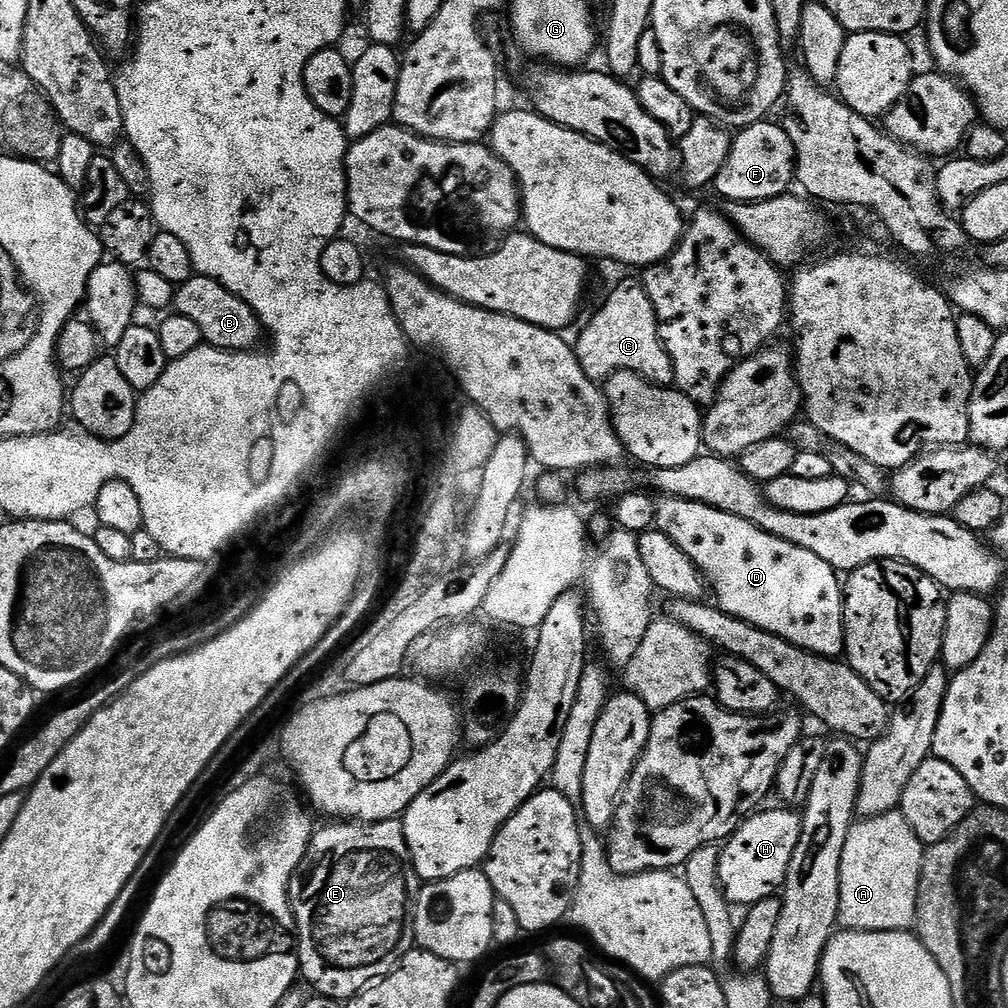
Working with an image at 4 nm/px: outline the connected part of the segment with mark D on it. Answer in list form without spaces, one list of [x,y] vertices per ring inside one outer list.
[[[660,496],[656,500],[655,527],[662,534],[666,534],[670,538],[670,542],[674,542],[674,546],[678,546],[678,550],[682,550],[682,554],[686,554],[686,558],[694,564],[701,576],[704,577],[710,592],[716,595],[714,597],[715,603],[726,614],[742,618],[770,634],[778,634],[778,638],[786,638],[786,642],[790,642],[799,648],[804,648],[807,652],[813,652],[815,656],[826,656],[829,658],[844,656],[844,589],[841,577],[836,569],[830,566],[830,562],[822,562],[822,558],[818,558],[818,554],[810,554],[810,550],[802,550],[802,546],[794,546],[794,542],[786,542],[782,538],[774,538],[774,534],[766,534],[766,530],[762,530],[734,514],[726,514],[722,510],[711,508],[702,502],[694,502],[686,498]]]

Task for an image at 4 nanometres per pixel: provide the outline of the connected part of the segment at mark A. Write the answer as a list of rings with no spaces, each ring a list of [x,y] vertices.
[[[898,810],[855,821],[847,832],[839,867],[839,927],[855,932],[909,931],[916,920],[917,886],[925,847]]]

